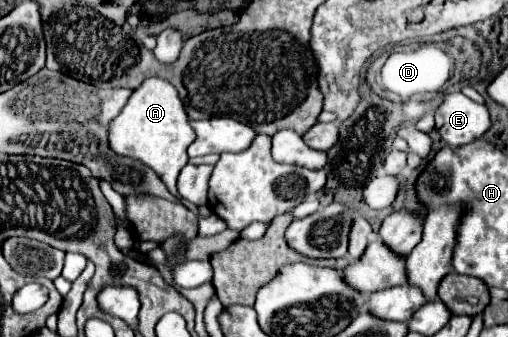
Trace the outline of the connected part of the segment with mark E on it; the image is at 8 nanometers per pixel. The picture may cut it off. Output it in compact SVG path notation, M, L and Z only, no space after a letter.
M448 92L436 110L436 130L452 148L474 142L488 128L488 108L466 98L462 92Z

